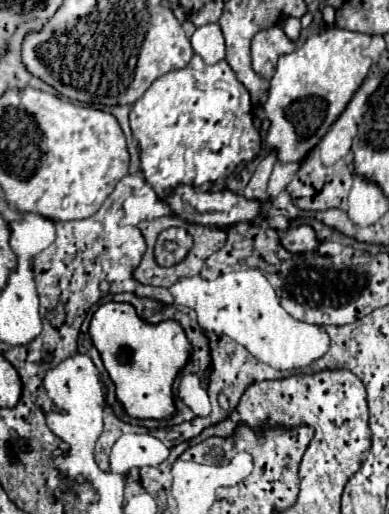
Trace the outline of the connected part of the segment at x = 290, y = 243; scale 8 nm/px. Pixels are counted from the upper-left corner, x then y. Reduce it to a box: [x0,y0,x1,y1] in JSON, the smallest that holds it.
[282,226,318,252]

